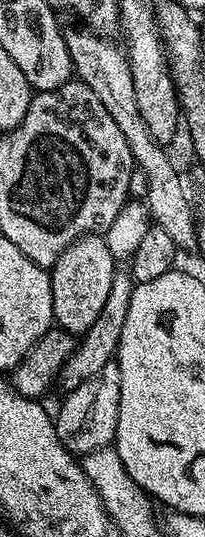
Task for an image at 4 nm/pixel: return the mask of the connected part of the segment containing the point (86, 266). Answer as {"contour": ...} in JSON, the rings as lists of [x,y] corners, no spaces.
{"contour":[[[104,235],[81,236],[71,246],[67,246],[67,250],[54,262],[49,272],[56,327],[78,338],[84,337],[91,326],[95,326],[99,314],[103,314],[103,306],[107,306],[107,294],[111,294],[114,271],[115,261]]]}

